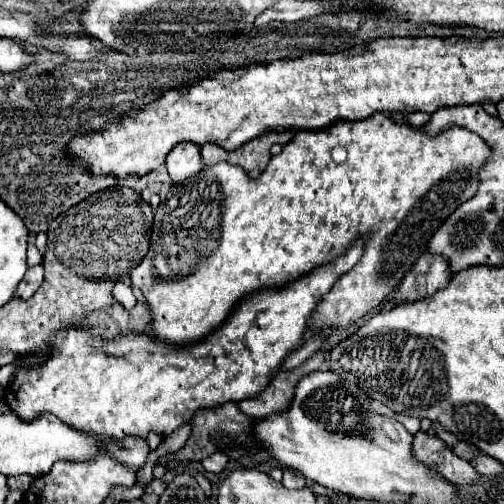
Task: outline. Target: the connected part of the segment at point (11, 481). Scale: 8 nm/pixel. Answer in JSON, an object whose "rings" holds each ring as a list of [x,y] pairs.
{"rings":[[[28,474],[7,477],[7,485],[10,486],[11,490],[26,492],[26,490],[30,488],[30,484],[32,484],[32,482],[34,482],[34,478],[32,478],[32,476],[28,476]]]}

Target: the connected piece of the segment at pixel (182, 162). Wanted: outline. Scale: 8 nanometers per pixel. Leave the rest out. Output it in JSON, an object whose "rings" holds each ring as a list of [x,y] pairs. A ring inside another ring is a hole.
{"rings":[[[180,142],[166,158],[168,174],[174,184],[184,182],[186,178],[198,174],[202,170],[202,158],[200,158],[200,146],[194,146],[194,142]]]}

